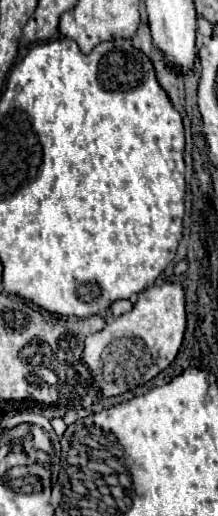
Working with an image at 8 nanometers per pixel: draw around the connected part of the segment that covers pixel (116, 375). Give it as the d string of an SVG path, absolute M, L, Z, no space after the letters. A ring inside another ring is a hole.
M180 283L152 285L138 295L138 301L134 303L132 311L116 317L102 331L86 337L82 361L90 369L94 385L102 391L104 399L122 395L126 391L136 389L138 385L148 383L174 361L186 329L184 297L186 295ZM124 337L142 341L124 341Z

